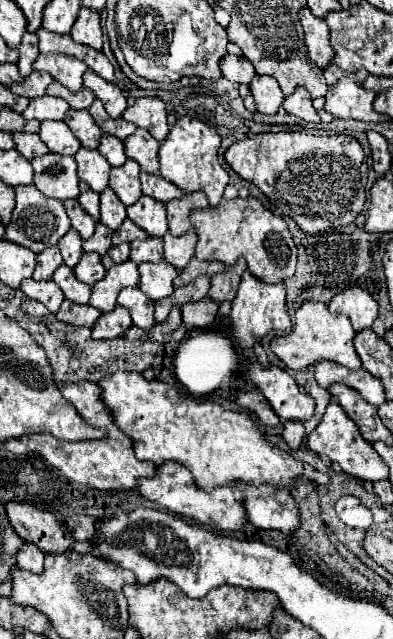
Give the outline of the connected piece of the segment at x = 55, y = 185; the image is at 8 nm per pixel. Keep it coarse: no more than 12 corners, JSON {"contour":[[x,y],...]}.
{"contour":[[47,152],[31,160],[33,184],[49,198],[79,196],[73,156]]}

